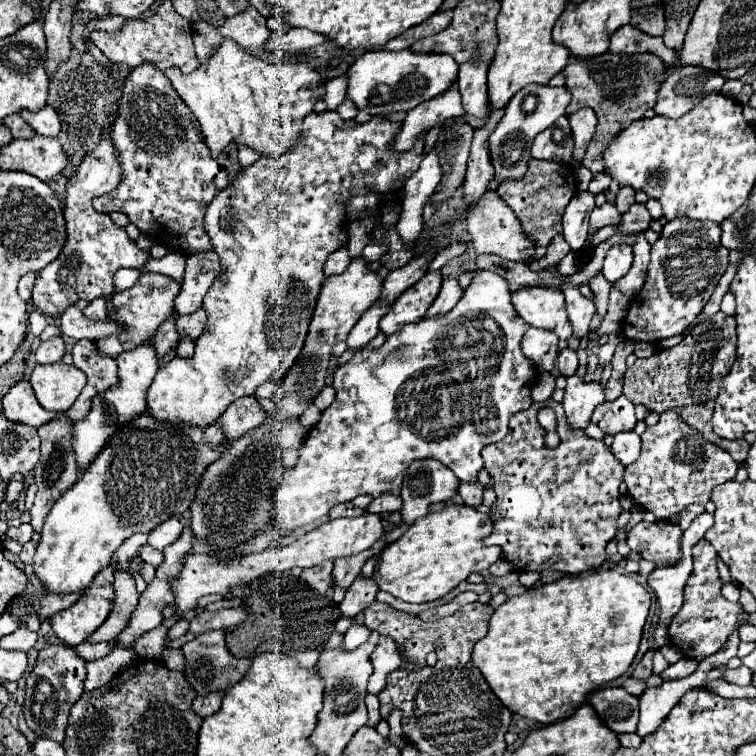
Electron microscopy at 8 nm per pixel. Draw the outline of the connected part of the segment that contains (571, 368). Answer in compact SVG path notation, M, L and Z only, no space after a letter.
M563 349L563 351L559 353L557 367L559 367L559 371L561 371L565 377L575 375L575 373L577 373L577 367L579 367L579 357L577 357L577 353L571 351L571 349Z

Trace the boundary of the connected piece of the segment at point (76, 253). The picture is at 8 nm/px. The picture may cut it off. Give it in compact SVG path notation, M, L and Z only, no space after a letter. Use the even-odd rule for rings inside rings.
M103 133L97 149L85 157L77 175L69 179L67 197L65 197L65 221L67 221L67 241L61 257L49 263L45 269L37 273L33 285L33 305L45 317L59 317L65 307L87 299L93 301L97 297L111 297L113 293L113 275L121 267L141 269L149 259L149 251L139 251L139 247L127 237L125 229L115 227L111 217L105 213L97 213L93 209L93 199L105 195L117 187L121 179L117 153L109 143L109 133Z

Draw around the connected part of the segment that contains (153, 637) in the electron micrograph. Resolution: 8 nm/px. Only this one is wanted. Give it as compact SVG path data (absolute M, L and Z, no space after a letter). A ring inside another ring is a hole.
M159 625L155 629L142 635L134 645L135 651L141 657L155 659L160 657L164 650L164 638L166 638L167 629Z

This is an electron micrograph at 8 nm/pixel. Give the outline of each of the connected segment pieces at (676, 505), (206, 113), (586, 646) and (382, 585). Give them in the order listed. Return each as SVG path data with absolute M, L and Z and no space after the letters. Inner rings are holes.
M669 409L661 413L655 427L647 427L641 435L641 455L625 469L625 483L631 499L639 507L655 513L659 519L669 519L693 503L705 505L715 485L735 479L737 467L725 449L705 439L675 409Z
M229 39L223 41L207 65L189 75L167 69L165 77L197 117L211 157L219 157L229 143L247 145L261 157L289 153L303 135L303 119L313 113L315 103L325 95L325 79L309 65L273 65L255 59Z
M597 571L597 573L589 575L589 577L565 577L565 579L553 581L553 583L543 585L543 587L527 589L523 595L511 597L501 607L495 609L495 613L493 613L493 617L489 621L489 633L475 643L473 663L481 669L483 677L489 683L489 687L493 689L493 693L501 699L501 703L509 711L519 713L521 717L527 717L527 719L535 719L535 721L539 721L543 725L549 725L549 723L555 723L555 721L563 719L569 711L577 709L585 701L585 697L591 691L595 691L597 687L601 687L603 683L609 683L609 681L625 675L625 671L629 669L629 665L633 663L633 657L637 653L637 647L639 647L639 641L641 641L641 633L643 633L643 625L645 625L649 607L651 607L649 591L643 585L639 585L635 579L631 579L629 575L621 575L617 571Z
M447 503L443 509L417 519L399 541L385 547L379 569L373 573L379 589L407 603L427 603L445 597L471 573L489 569L501 559L501 547L487 547L483 539L491 535L493 519L467 505Z

